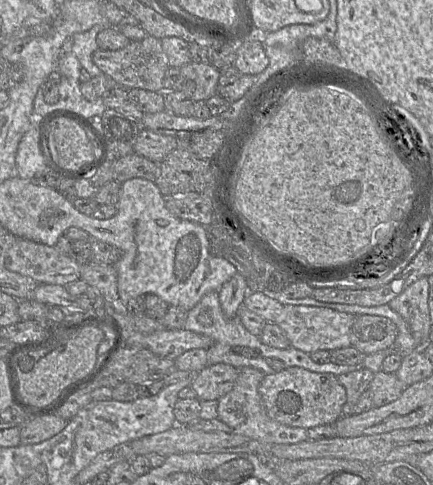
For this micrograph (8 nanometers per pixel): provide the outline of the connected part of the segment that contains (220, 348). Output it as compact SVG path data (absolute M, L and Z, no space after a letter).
M212 291L205 294L200 301L188 311L184 329L206 335L212 340L212 345L207 351L207 366L217 363L229 364L235 368L252 367L260 370L265 375L275 374L268 365L268 358L276 358L282 361L286 367L301 367L311 372L329 373L338 377L341 374L363 368L362 364L338 365L332 362L318 364L314 362L308 353L289 346L286 349L278 349L261 342L258 336L251 334L242 324L236 315L232 319L227 319L221 310L219 293Z

